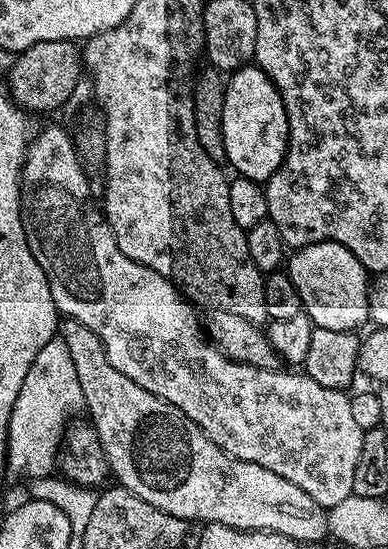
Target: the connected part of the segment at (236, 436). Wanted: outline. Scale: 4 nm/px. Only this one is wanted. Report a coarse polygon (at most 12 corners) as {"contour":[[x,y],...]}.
{"contour":[[70,133],[32,137],[29,248],[64,319],[213,444],[324,508],[364,432],[306,372],[235,362],[117,248]]}

